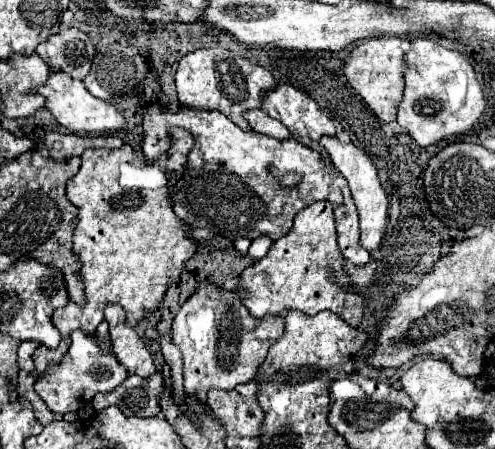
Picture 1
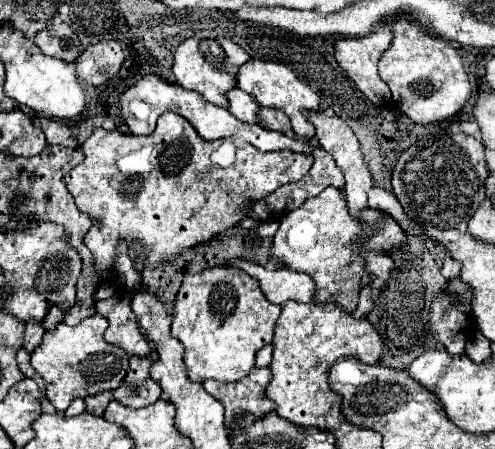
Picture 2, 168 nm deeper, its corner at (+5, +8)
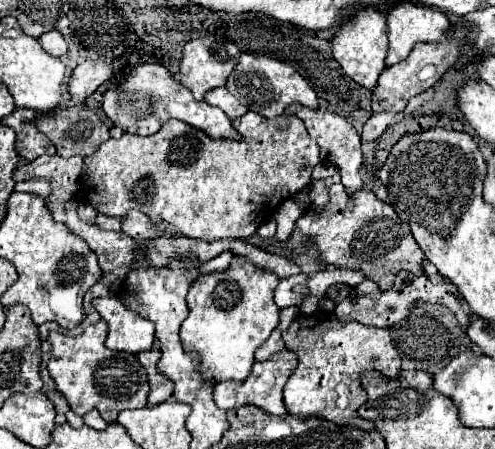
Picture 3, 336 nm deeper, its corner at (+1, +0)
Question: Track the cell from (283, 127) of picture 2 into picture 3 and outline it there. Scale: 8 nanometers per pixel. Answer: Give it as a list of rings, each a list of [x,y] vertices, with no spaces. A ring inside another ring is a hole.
[[[247,112],[231,122],[241,140],[213,140],[199,128],[181,120],[167,120],[159,132],[147,138],[133,134],[123,134],[119,140],[109,138],[93,156],[85,158],[81,174],[85,198],[97,212],[115,218],[123,218],[133,206],[135,210],[147,214],[153,222],[165,220],[175,226],[177,234],[189,238],[207,242],[223,238],[249,238],[257,232],[257,226],[275,214],[285,198],[291,198],[311,182],[311,170],[319,164],[319,146],[307,134],[305,124],[297,116],[277,116],[269,120],[261,114]]]

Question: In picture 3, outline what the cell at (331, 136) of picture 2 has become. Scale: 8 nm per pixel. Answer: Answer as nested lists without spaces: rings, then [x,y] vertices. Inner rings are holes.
[[[291,104],[289,108],[285,108],[283,114],[297,116],[305,122],[305,128],[307,128],[309,136],[313,140],[317,140],[317,144],[321,148],[321,162],[335,164],[339,168],[341,184],[347,188],[349,194],[355,194],[357,190],[361,190],[361,186],[363,186],[363,180],[361,180],[361,174],[359,174],[361,162],[363,162],[361,140],[359,140],[357,130],[351,126],[351,122],[345,116],[333,114],[333,112],[323,112],[323,110],[311,110],[311,108],[305,108],[301,104]]]

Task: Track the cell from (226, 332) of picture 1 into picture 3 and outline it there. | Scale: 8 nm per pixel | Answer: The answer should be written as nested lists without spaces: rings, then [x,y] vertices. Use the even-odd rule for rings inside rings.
[[[233,256],[225,272],[199,276],[187,294],[189,316],[181,324],[181,342],[185,350],[201,356],[201,374],[207,382],[245,380],[255,362],[255,350],[269,338],[279,324],[279,306],[273,300],[279,276],[257,268],[243,256]]]

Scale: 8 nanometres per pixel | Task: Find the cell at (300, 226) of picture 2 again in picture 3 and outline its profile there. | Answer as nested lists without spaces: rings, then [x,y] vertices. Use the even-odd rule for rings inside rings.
[[[333,184],[331,200],[317,210],[305,212],[297,226],[303,234],[311,236],[327,264],[339,268],[353,268],[365,276],[375,276],[381,290],[393,286],[395,274],[407,270],[411,274],[423,274],[425,254],[415,242],[409,226],[397,218],[391,204],[381,202],[371,190],[361,190],[353,196],[347,194],[343,184]]]

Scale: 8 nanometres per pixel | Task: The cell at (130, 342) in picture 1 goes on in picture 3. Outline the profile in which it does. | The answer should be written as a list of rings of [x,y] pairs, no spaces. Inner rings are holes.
[[[95,298],[93,306],[109,326],[109,334],[105,340],[107,348],[139,354],[153,346],[155,324],[127,310],[119,298]]]

